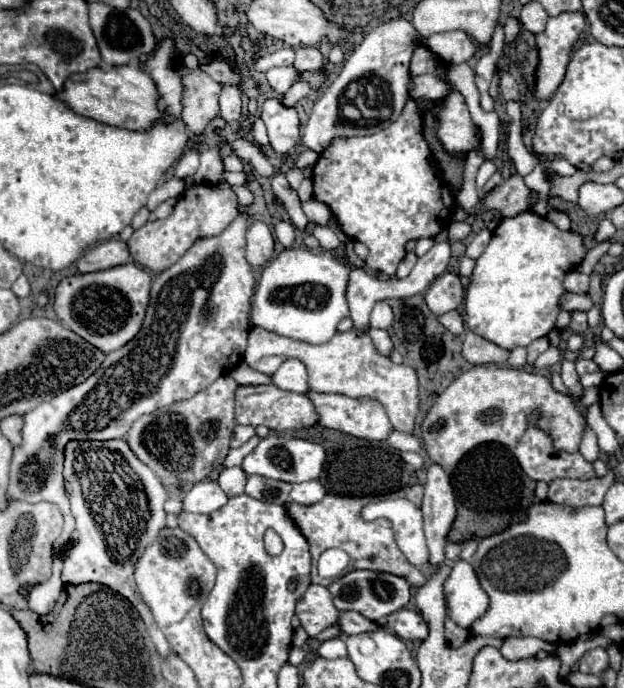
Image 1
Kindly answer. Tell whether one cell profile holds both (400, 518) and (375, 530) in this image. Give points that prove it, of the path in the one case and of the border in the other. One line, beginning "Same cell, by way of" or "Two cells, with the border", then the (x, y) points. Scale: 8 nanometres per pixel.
Two cells, with the border (369, 503), (362, 510), (361, 515), (363, 519), (365, 521), (374, 521), (380, 518), (388, 519), (392, 525), (395, 541), (407, 559)

